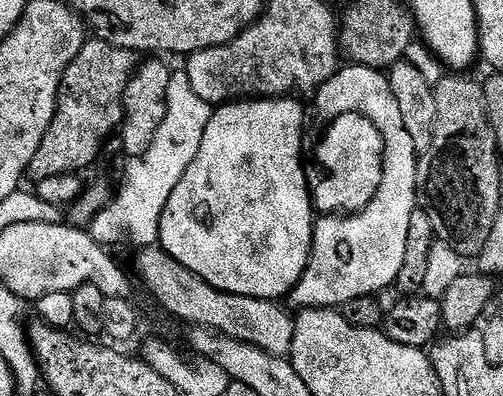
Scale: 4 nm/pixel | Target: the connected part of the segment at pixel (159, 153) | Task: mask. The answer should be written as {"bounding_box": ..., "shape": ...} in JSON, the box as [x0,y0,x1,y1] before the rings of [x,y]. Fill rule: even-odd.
{"bounding_box":[96,69,213,249],"shape":[[[178,69],[173,72],[168,97],[166,117],[151,142],[150,149],[142,156],[127,160],[128,168],[124,171],[124,180],[120,183],[116,200],[112,207],[106,208],[96,219],[97,225],[104,227],[106,234],[128,235],[138,249],[159,244],[162,213],[170,201],[170,193],[174,193],[178,181],[182,181],[182,173],[190,169],[190,162],[198,155],[202,134],[205,133],[213,112],[211,104],[193,89],[187,70]]]}

